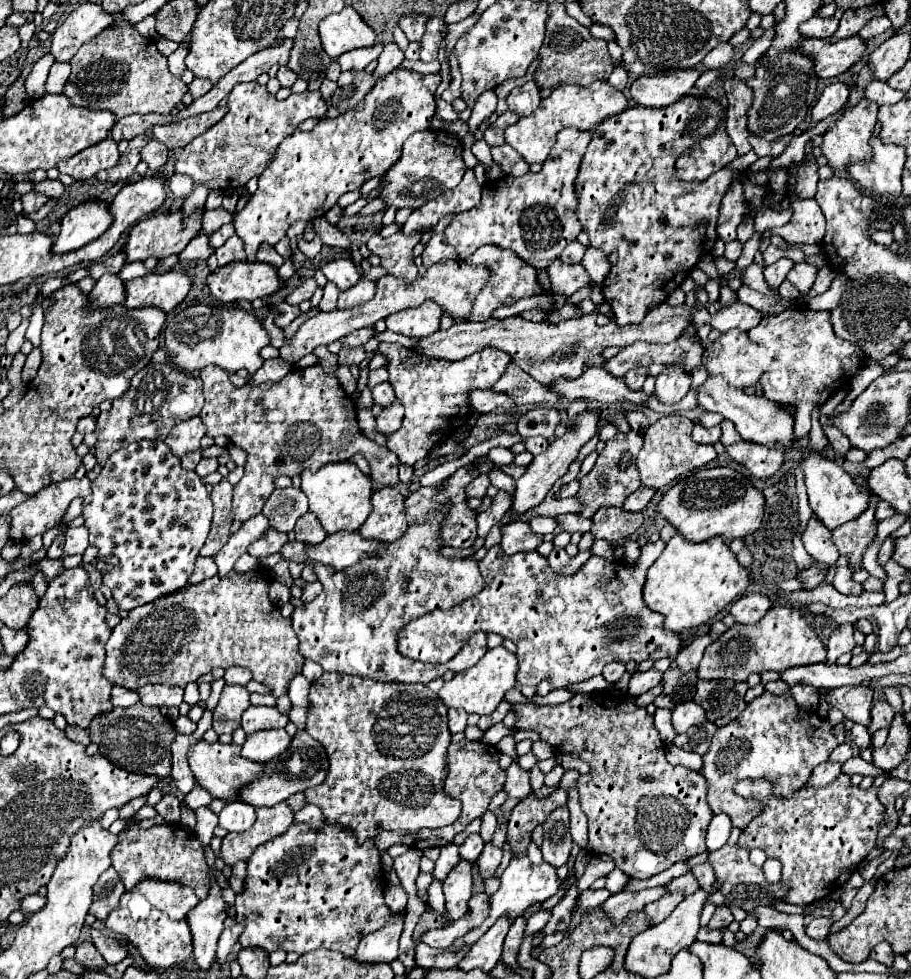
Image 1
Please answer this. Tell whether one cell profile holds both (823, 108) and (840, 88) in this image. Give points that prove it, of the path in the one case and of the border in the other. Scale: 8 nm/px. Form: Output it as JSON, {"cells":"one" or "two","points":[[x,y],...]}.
{"cells":"one","points":[[827,96]]}

